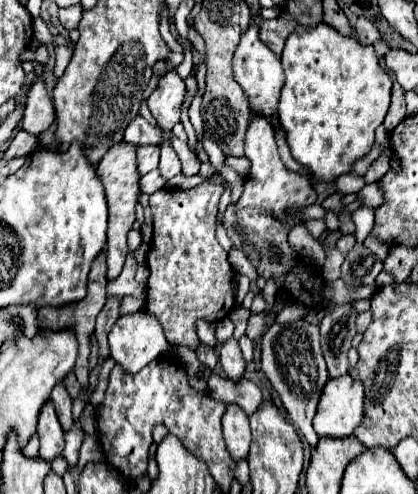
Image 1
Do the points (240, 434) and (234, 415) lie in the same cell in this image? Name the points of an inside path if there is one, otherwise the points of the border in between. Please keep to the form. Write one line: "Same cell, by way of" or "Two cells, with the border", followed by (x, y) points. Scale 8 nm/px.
Same cell, by way of (241, 425)

